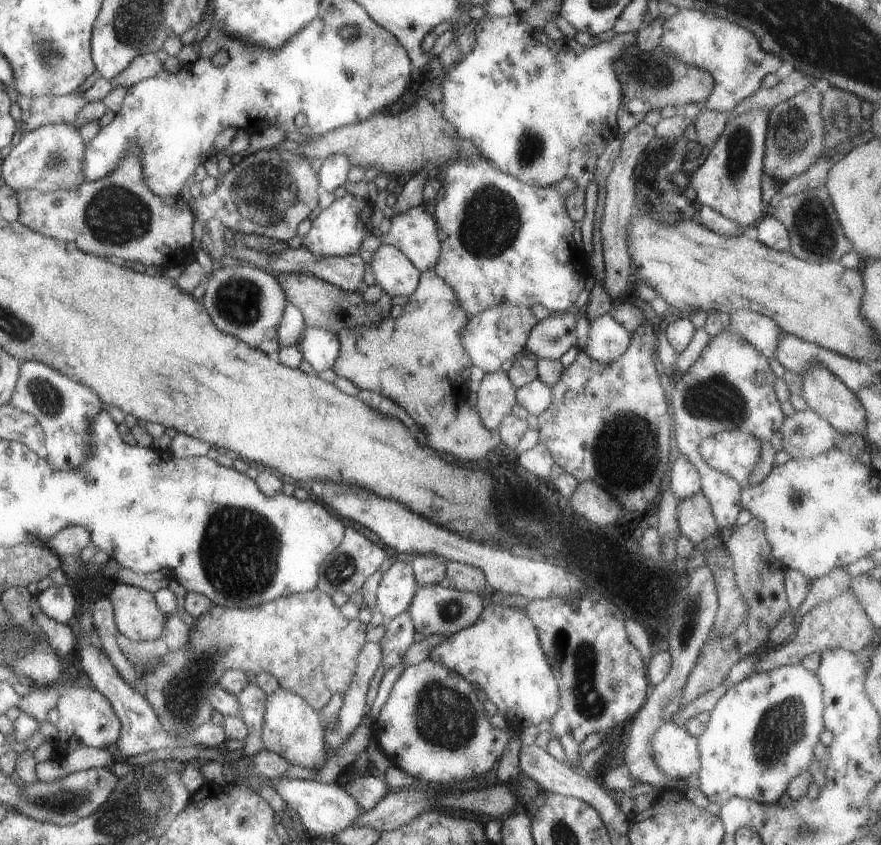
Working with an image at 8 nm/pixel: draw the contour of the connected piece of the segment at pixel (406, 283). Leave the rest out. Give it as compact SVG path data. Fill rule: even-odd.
M379 243L369 264L374 282L390 297L408 297L416 289L420 272L393 245Z

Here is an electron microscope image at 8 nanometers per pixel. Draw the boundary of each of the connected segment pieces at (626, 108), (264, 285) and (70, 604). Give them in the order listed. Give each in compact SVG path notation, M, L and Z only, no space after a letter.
M636 44L626 48L615 62L615 70L617 70L617 78L622 90L620 109L616 112L615 131L621 135L624 135L637 122L641 121L644 114L649 110L653 110L653 108L662 109L667 105L682 108L689 103L703 104L714 86L714 80L706 70L683 64L673 57L670 52L663 52L658 46L649 52L642 51Z
M241 262L232 266L221 265L205 277L207 288L201 296L201 306L209 314L213 326L251 348L265 354L275 353L278 349L276 330L287 303L276 278L265 270Z
M51 584L34 597L35 606L49 618L61 624L73 625L75 620L75 594L67 585Z

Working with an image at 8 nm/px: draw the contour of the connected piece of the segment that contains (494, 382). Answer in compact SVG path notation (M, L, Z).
M501 368L484 373L476 392L475 410L488 431L495 429L503 416L511 413L516 403L515 389Z

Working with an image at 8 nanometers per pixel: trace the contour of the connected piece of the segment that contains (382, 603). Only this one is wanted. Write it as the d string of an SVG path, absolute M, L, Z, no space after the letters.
M392 560L380 578L374 608L388 620L405 611L416 591L416 582L410 564Z

